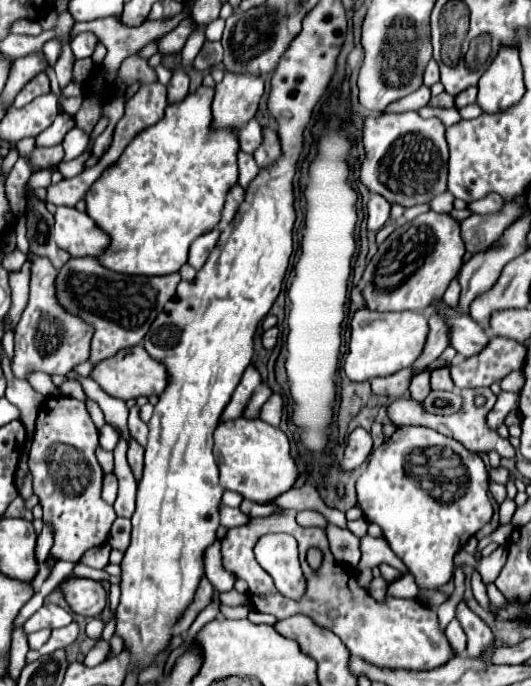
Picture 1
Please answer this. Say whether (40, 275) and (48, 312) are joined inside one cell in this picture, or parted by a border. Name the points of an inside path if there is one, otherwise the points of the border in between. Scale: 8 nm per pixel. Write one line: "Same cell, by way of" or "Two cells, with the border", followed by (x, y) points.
Same cell, by way of (35, 285)

